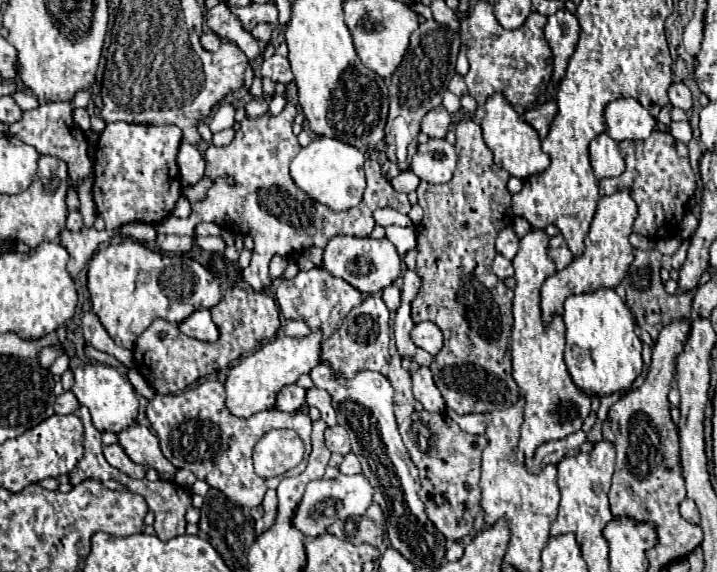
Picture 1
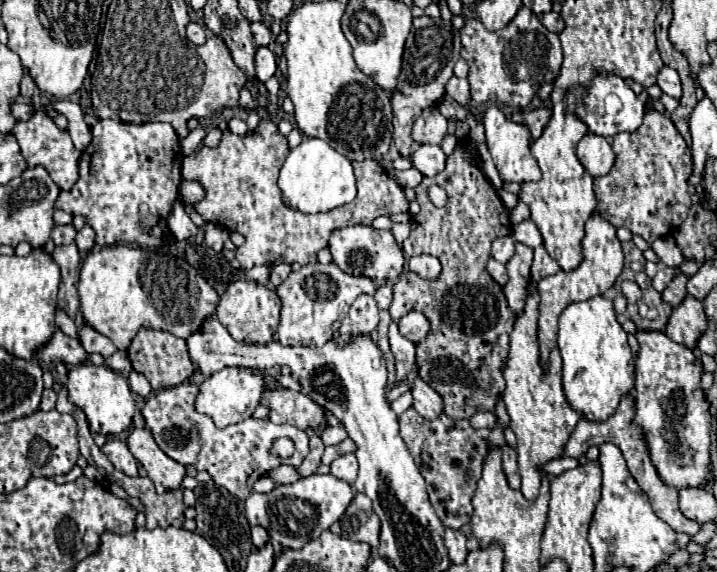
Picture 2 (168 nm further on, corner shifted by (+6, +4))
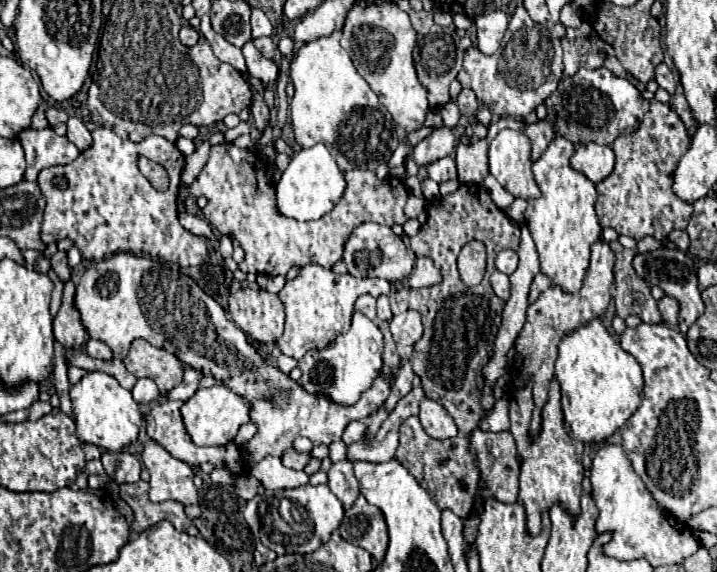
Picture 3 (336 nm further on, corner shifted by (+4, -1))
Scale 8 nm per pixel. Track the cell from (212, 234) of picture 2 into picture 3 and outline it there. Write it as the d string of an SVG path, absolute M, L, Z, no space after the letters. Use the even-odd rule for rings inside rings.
M182 212L182 214L180 214L180 224L182 224L186 230L190 230L192 234L196 234L196 236L202 236L202 238L206 238L206 240L216 240L210 224L208 224L206 220L198 218L198 216L192 216L192 214L188 214L188 212Z

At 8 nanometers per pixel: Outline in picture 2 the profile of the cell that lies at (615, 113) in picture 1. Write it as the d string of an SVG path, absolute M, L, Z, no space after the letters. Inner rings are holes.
M594 75L590 87L570 89L564 103L568 113L574 113L590 133L596 133L600 137L614 137L620 131L636 131L644 115L642 101L618 75Z

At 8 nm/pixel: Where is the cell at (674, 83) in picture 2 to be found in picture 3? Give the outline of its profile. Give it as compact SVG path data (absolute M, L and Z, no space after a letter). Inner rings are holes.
M662 62L656 66L656 82L660 88L664 88L668 94L676 92L676 80L672 76L672 70Z

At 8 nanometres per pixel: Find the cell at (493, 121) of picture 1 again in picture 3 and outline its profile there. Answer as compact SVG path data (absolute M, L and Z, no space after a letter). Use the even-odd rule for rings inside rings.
M504 128L490 142L490 174L514 196L538 198L540 188L532 174L530 138L524 132Z

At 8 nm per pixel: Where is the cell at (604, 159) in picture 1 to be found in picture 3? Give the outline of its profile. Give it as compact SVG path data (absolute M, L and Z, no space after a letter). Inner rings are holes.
M580 144L570 158L570 166L584 176L588 176L594 184L610 176L614 170L614 152L610 146L600 146L600 144Z

